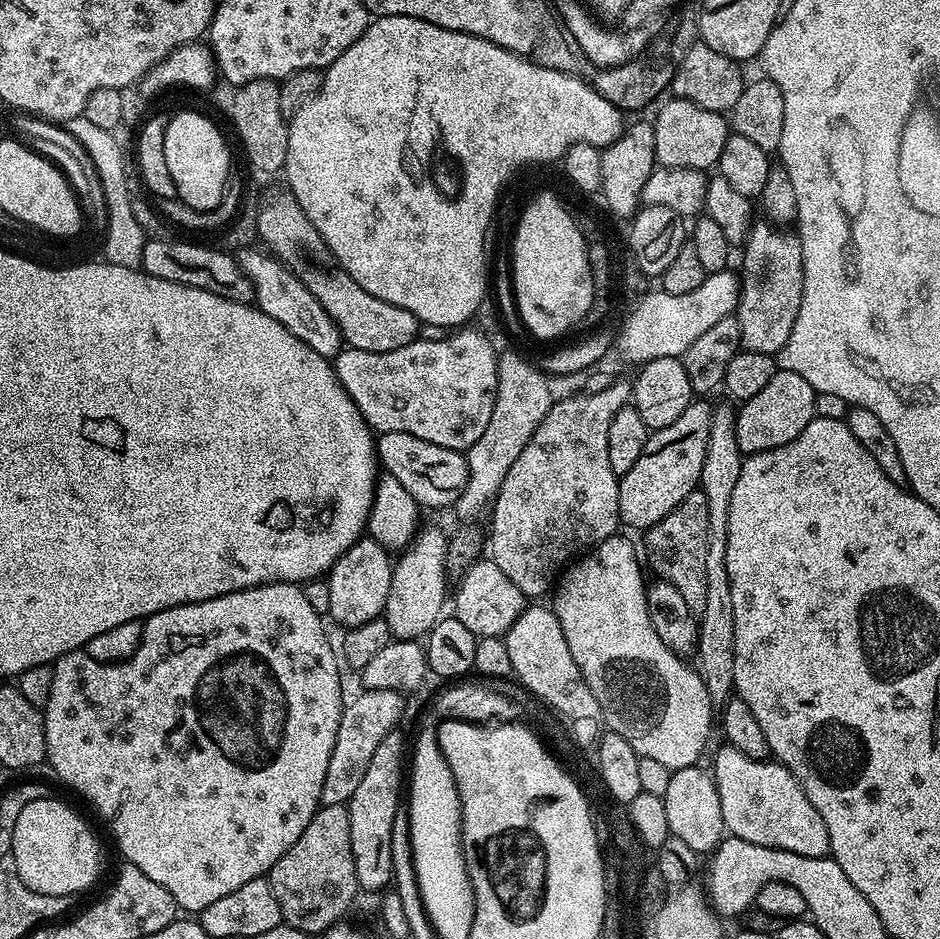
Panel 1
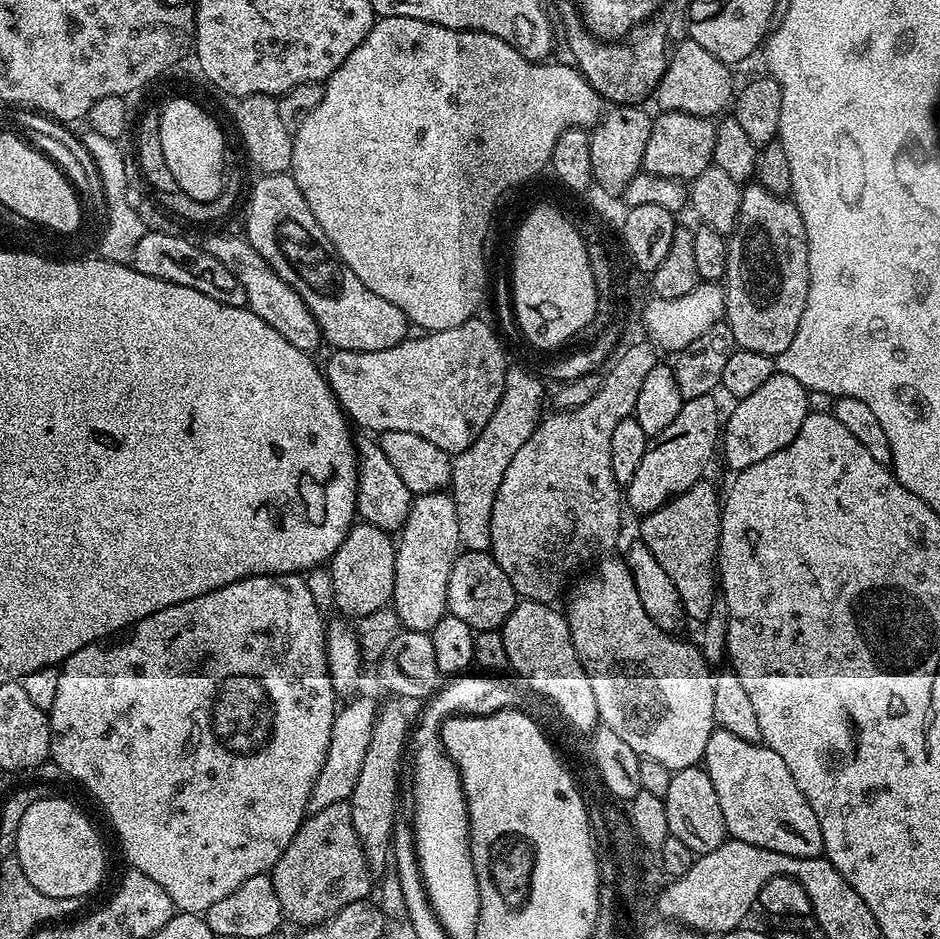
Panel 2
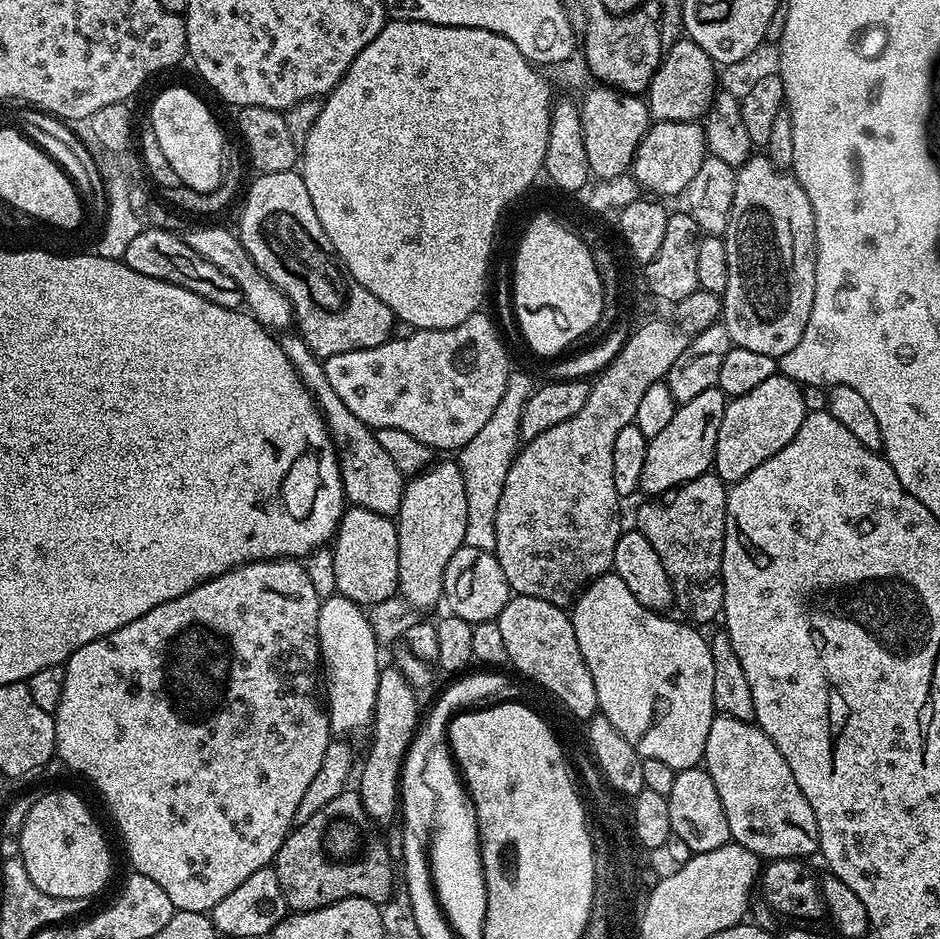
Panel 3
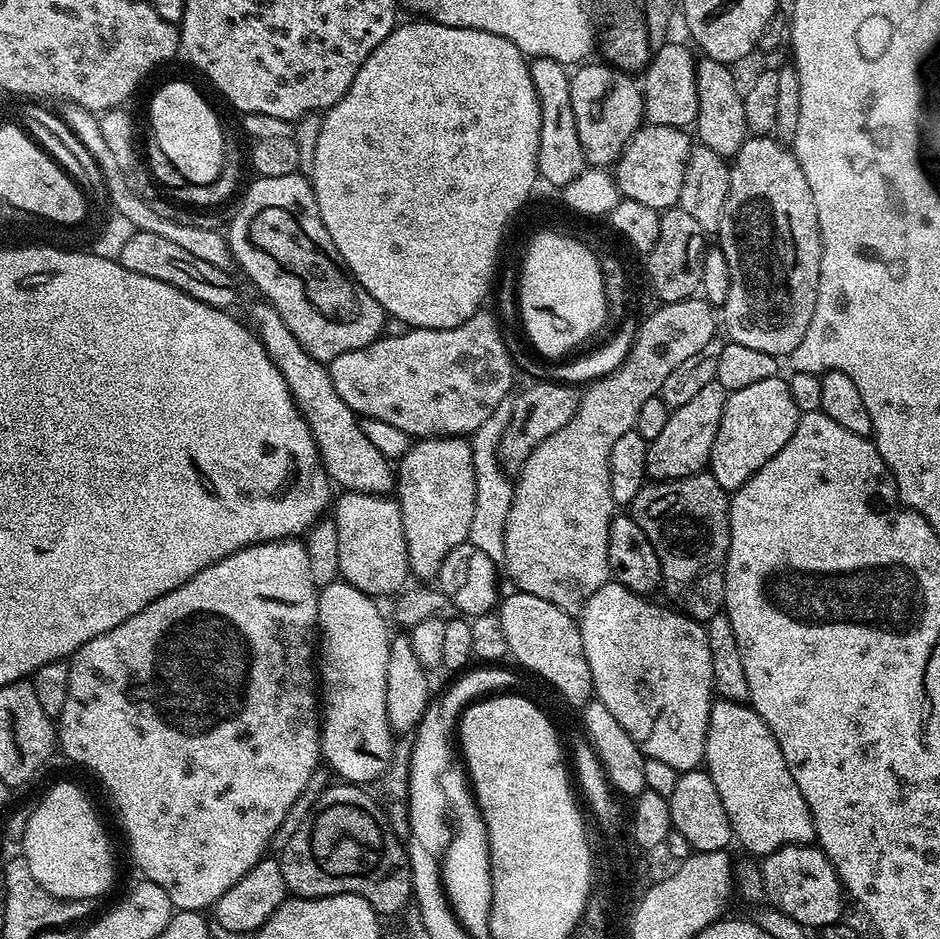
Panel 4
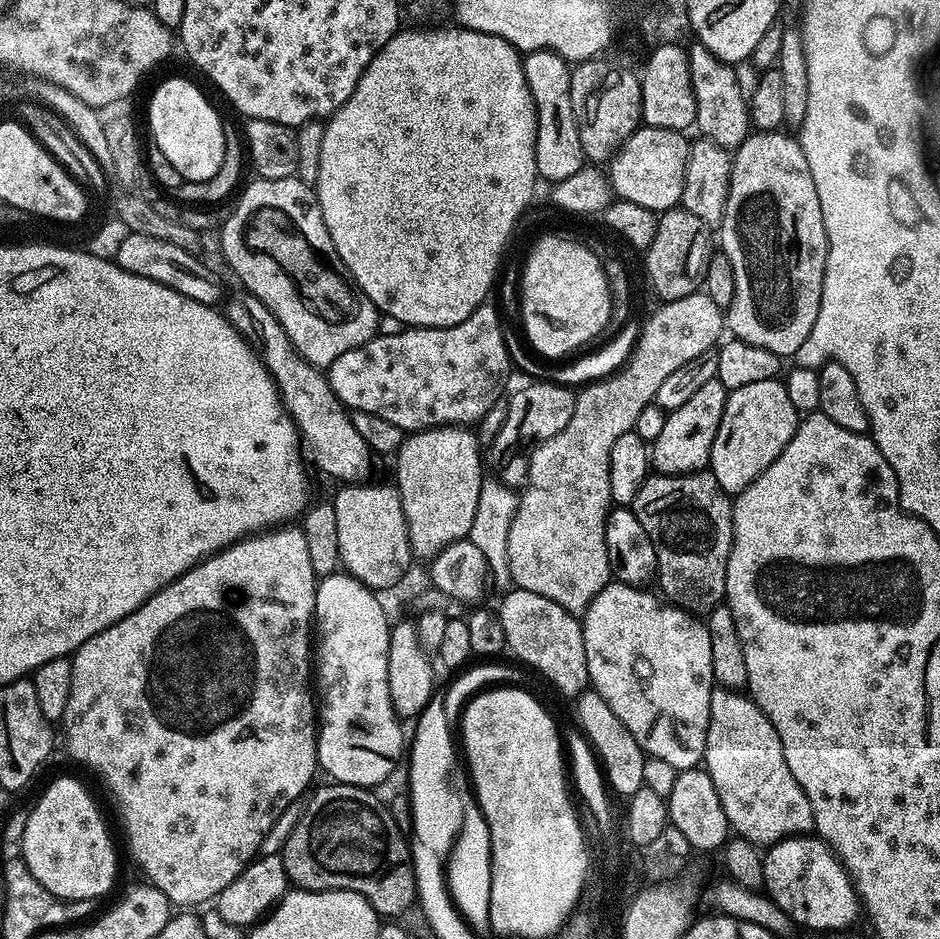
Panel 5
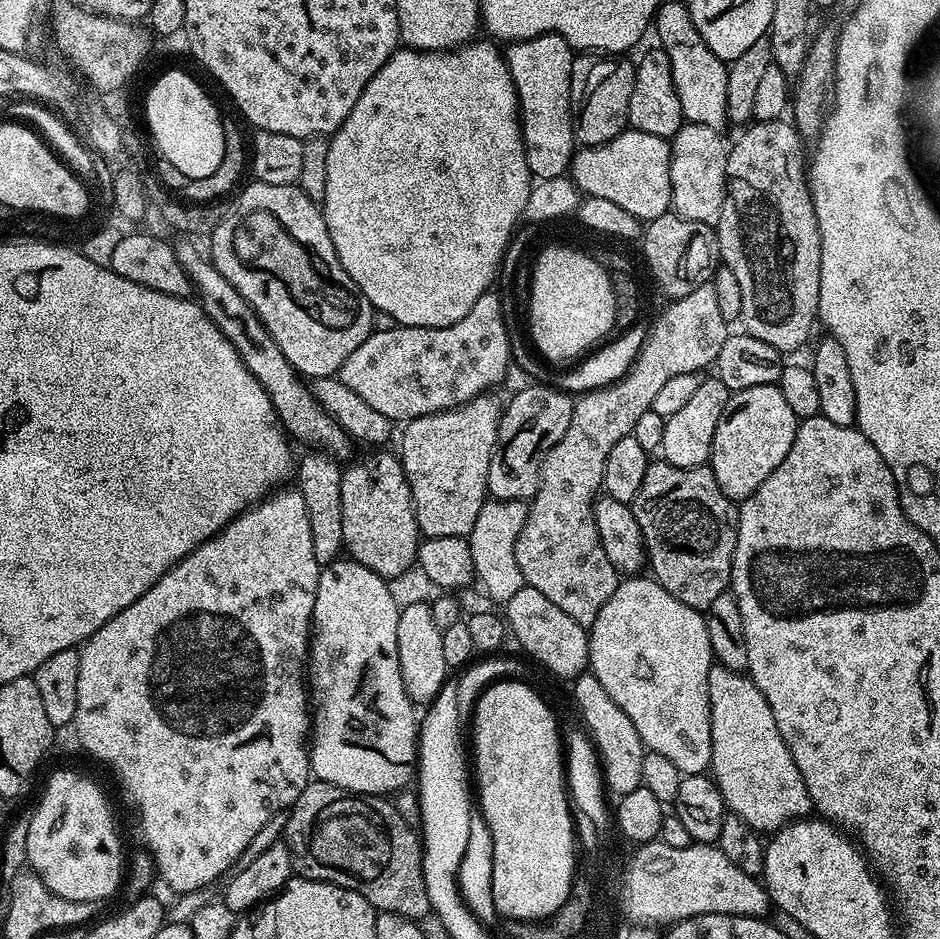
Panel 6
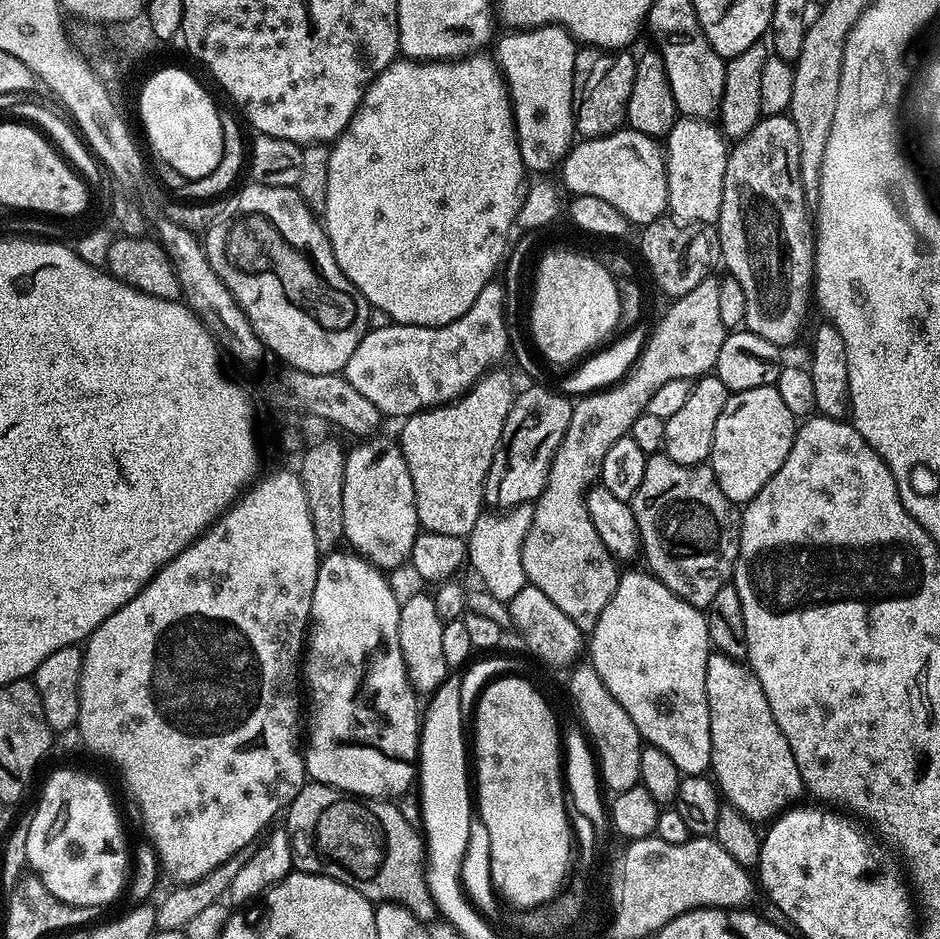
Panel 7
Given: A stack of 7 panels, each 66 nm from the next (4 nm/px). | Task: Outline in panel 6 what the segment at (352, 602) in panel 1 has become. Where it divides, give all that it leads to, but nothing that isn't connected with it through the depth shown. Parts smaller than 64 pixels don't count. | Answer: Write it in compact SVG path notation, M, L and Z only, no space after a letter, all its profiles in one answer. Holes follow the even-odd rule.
M399 455L368 456L357 464L349 463L342 478L342 534L344 548L351 559L366 566L374 574L391 578L416 564L416 549L422 539L416 527L416 511L412 509L412 488L404 476Z

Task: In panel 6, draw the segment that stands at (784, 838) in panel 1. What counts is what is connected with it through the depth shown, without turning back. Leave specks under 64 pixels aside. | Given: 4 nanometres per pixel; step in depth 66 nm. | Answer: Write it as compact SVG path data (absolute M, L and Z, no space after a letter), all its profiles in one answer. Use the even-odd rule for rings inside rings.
M714 666L708 675L710 714L712 715L712 762L711 775L720 787L727 811L742 819L759 834L775 834L786 824L807 817L813 811L812 800L794 766L794 758L774 722L774 714L762 698L762 690L744 672Z

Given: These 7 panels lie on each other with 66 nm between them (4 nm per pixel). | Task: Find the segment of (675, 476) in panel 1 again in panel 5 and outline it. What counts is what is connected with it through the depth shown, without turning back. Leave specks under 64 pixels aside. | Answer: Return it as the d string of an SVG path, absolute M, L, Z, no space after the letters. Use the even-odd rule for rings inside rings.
M718 379L705 382L683 406L665 415L662 434L650 444L650 464L657 473L681 476L683 472L703 472L709 467L714 434L718 434L718 422L722 422L729 391Z

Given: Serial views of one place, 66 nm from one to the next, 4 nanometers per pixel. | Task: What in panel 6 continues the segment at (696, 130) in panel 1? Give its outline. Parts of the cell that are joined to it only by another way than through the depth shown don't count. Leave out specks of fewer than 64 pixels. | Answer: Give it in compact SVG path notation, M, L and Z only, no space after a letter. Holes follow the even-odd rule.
M625 130L605 144L581 147L572 157L570 179L585 197L597 196L606 198L606 202L618 202L622 210L647 222L672 208L671 162L672 149L665 137Z

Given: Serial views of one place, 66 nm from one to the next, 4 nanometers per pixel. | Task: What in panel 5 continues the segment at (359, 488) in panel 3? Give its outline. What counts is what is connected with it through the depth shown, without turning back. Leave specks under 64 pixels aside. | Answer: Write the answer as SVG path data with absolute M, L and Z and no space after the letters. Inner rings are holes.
M244 298L240 308L244 311L249 326L256 331L255 343L258 345L259 355L280 392L280 400L288 411L288 417L296 424L305 457L311 463L313 460L326 475L333 476L336 480L344 480L340 482L345 485L367 481L371 477L368 475L372 472L374 459L372 447L368 445L366 438L362 438L362 434L358 434L344 403L331 389L327 375L310 362L306 362L302 354L298 354L274 314L270 314L266 306L262 306L262 302Z

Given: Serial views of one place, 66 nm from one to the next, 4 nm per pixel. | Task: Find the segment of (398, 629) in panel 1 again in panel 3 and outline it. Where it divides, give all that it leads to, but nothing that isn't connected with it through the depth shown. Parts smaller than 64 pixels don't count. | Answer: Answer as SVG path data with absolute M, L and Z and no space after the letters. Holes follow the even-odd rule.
M440 458L411 477L404 485L400 511L396 513L394 523L398 534L399 595L417 610L439 605L444 594L446 566L456 551L464 547L466 538L466 486L462 482L459 463L452 458Z

